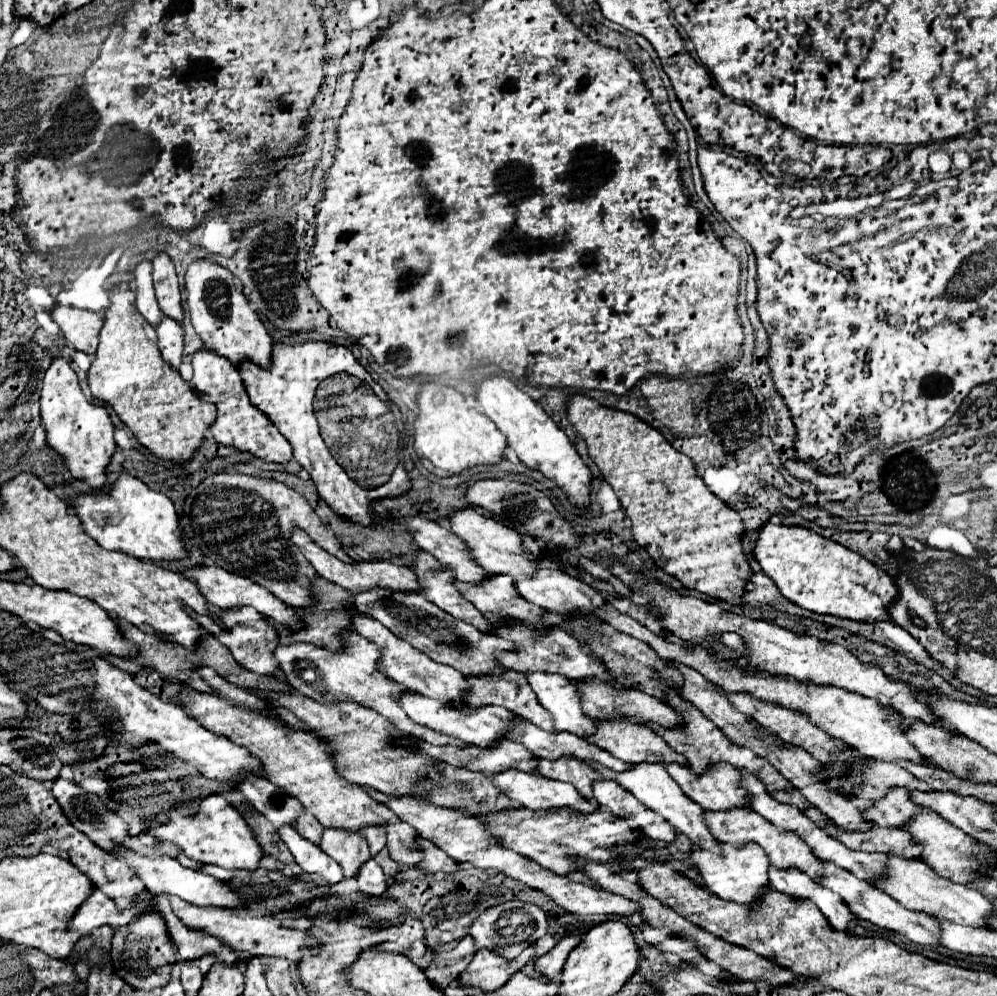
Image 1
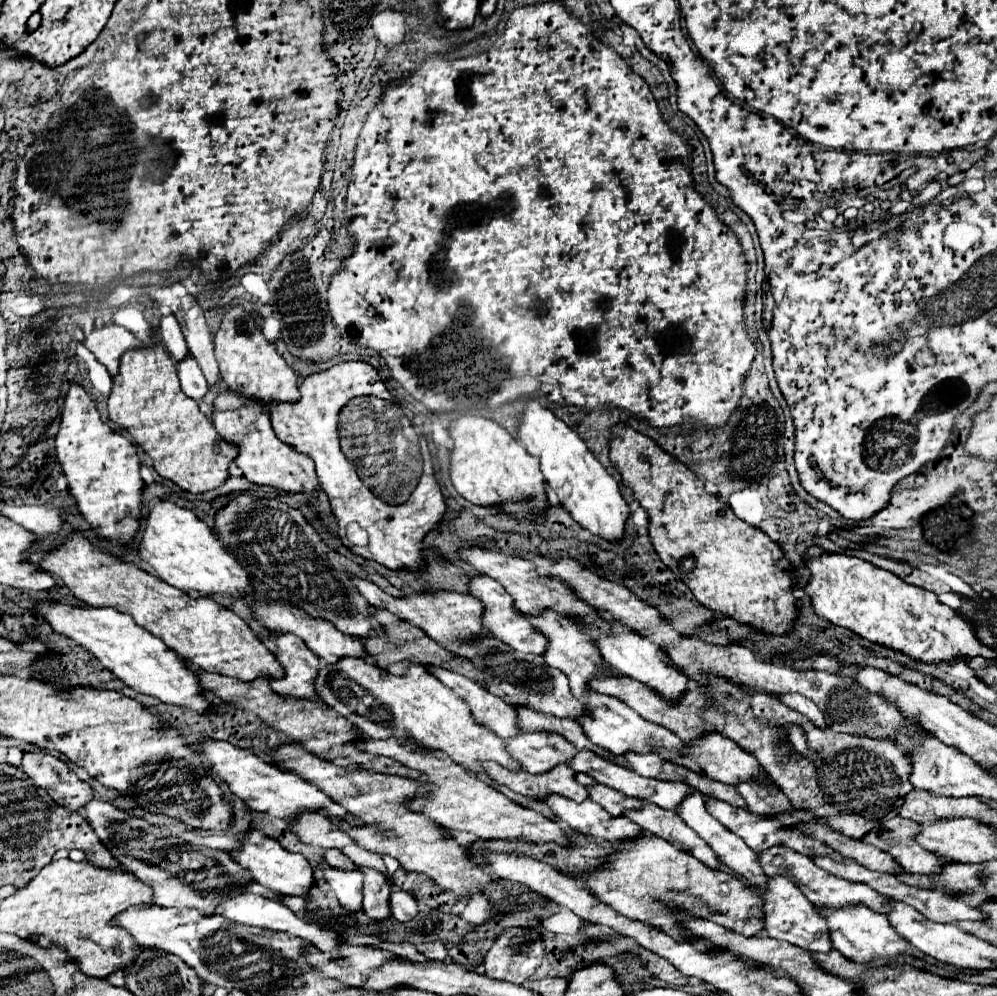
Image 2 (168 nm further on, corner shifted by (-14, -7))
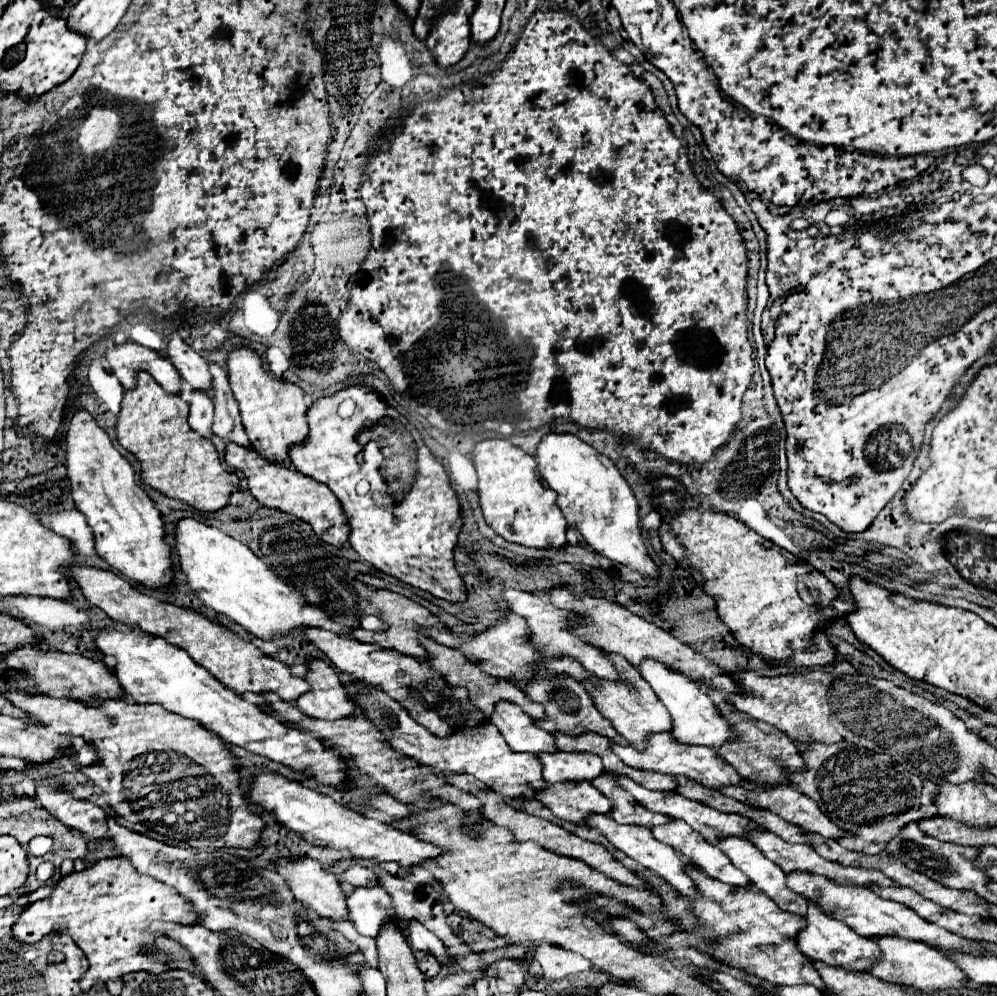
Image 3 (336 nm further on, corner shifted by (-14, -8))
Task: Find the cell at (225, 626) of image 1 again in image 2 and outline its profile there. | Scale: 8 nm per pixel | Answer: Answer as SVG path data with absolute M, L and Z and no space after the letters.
M278 633L276 647L276 659L282 663L286 675L284 679L270 679L270 687L282 697L318 699L316 677L320 673L320 657L292 633Z

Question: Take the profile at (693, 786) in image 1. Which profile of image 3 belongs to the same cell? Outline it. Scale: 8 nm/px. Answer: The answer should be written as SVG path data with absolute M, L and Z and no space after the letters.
M750 828L746 830L746 838L766 856L770 858L772 862L776 862L784 872L792 872L792 870L804 870L804 872L814 872L814 874L822 874L830 880L840 880L840 882L852 882L852 884L862 884L862 886L868 886L868 882L876 882L876 884L882 884L882 886L896 886L896 882L892 882L890 878L886 878L882 872L878 870L872 870L872 868L860 868L860 866L844 866L840 862L832 862L832 860L826 860L822 856L816 854L816 850L808 844L788 844L784 842L780 836L768 832L768 830L760 830L760 828Z

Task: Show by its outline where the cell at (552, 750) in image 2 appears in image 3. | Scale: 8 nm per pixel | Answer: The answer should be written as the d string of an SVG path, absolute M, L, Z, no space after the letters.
M552 752L552 754L538 754L538 760L542 764L542 778L546 784L556 782L582 782L592 780L602 774L604 766L596 754L588 752Z

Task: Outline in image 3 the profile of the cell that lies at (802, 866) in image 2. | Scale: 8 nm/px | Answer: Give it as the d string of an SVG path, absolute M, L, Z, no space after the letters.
M788 872L786 874L786 884L790 890L806 896L808 900L816 902L816 906L820 906L820 910L824 910L828 916L848 924L856 934L860 936L872 936L872 934L900 934L902 938L912 938L918 942L926 942L934 948L964 948L970 950L974 954L978 954L980 950L972 946L972 942L964 940L962 936L956 936L940 926L934 926L932 922L926 922L924 918L920 918L912 908L894 902L894 900L884 900L880 896L876 896L872 890L868 890L866 886L858 886L858 884L850 884L850 882L836 882L830 880L826 876L818 876L818 874L810 874L810 872Z

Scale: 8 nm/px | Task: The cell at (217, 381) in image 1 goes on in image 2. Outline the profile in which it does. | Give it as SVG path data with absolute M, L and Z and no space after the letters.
M218 393L214 403L212 421L216 431L224 441L232 441L238 447L236 465L244 471L244 477L254 485L268 485L284 493L306 493L312 501L318 491L318 477L314 471L314 461L304 457L296 449L280 443L270 425L268 413L262 411L262 405L248 401L236 393Z

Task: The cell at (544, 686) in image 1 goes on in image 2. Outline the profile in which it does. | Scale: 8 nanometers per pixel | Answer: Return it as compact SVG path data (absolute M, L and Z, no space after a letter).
M590 693L590 705L586 705L586 709L588 709L588 715L578 719L582 723L582 727L584 727L586 737L594 745L604 747L606 751L610 751L614 755L624 755L628 751L632 751L632 753L656 753L662 747L668 749L672 755L684 755L682 753L684 743L670 729L648 723L638 713L634 713L628 705L618 701L616 697Z

